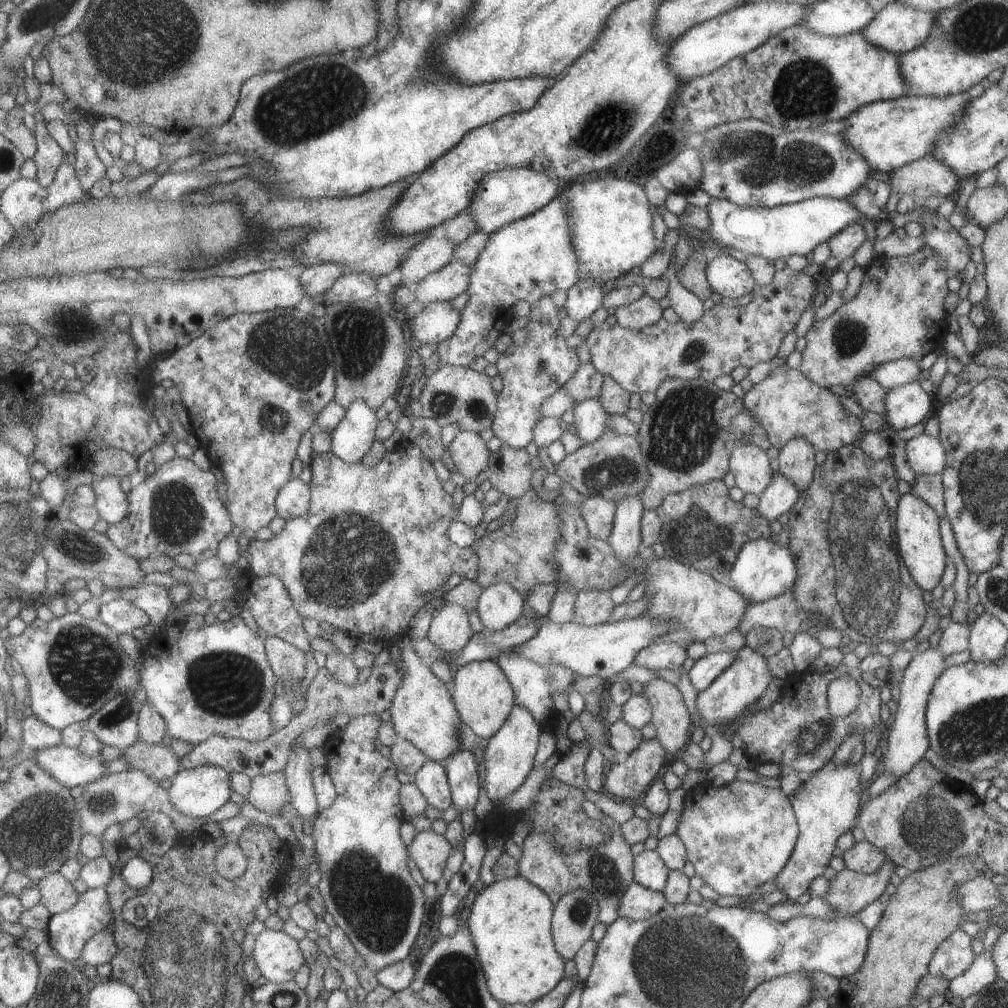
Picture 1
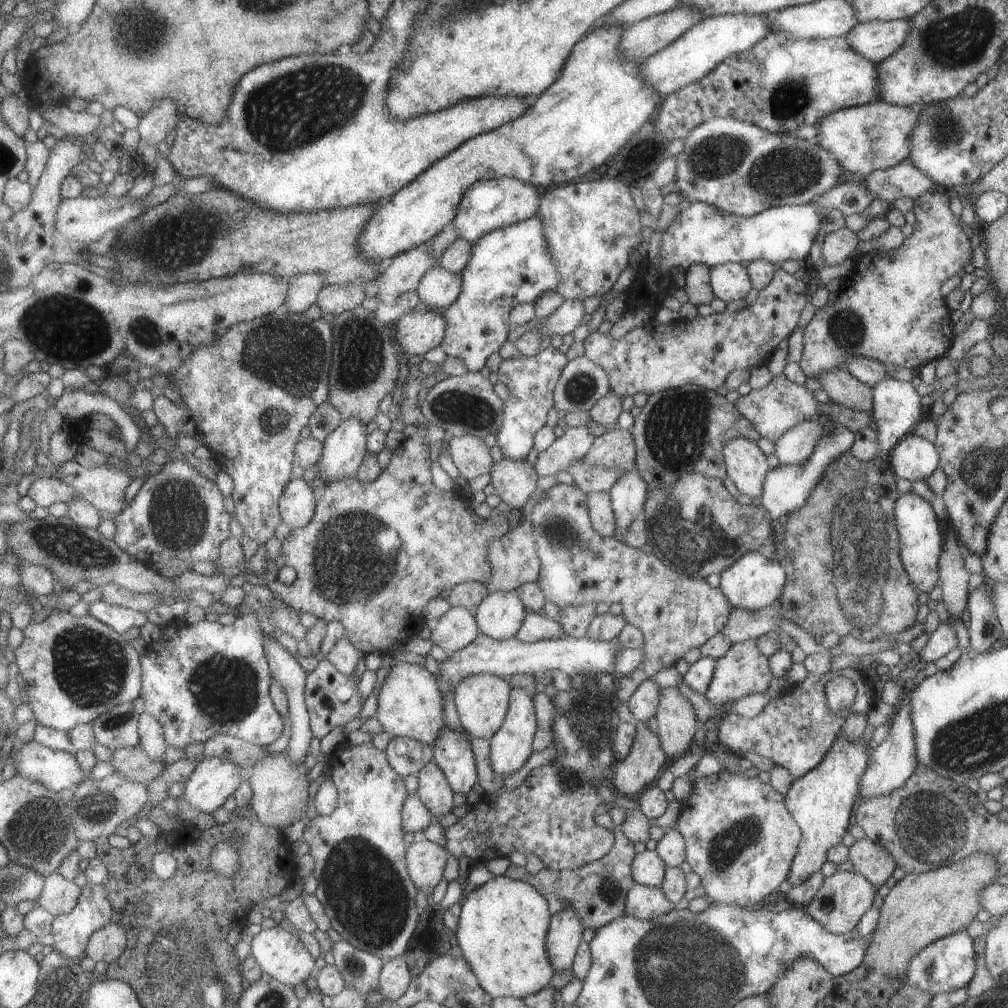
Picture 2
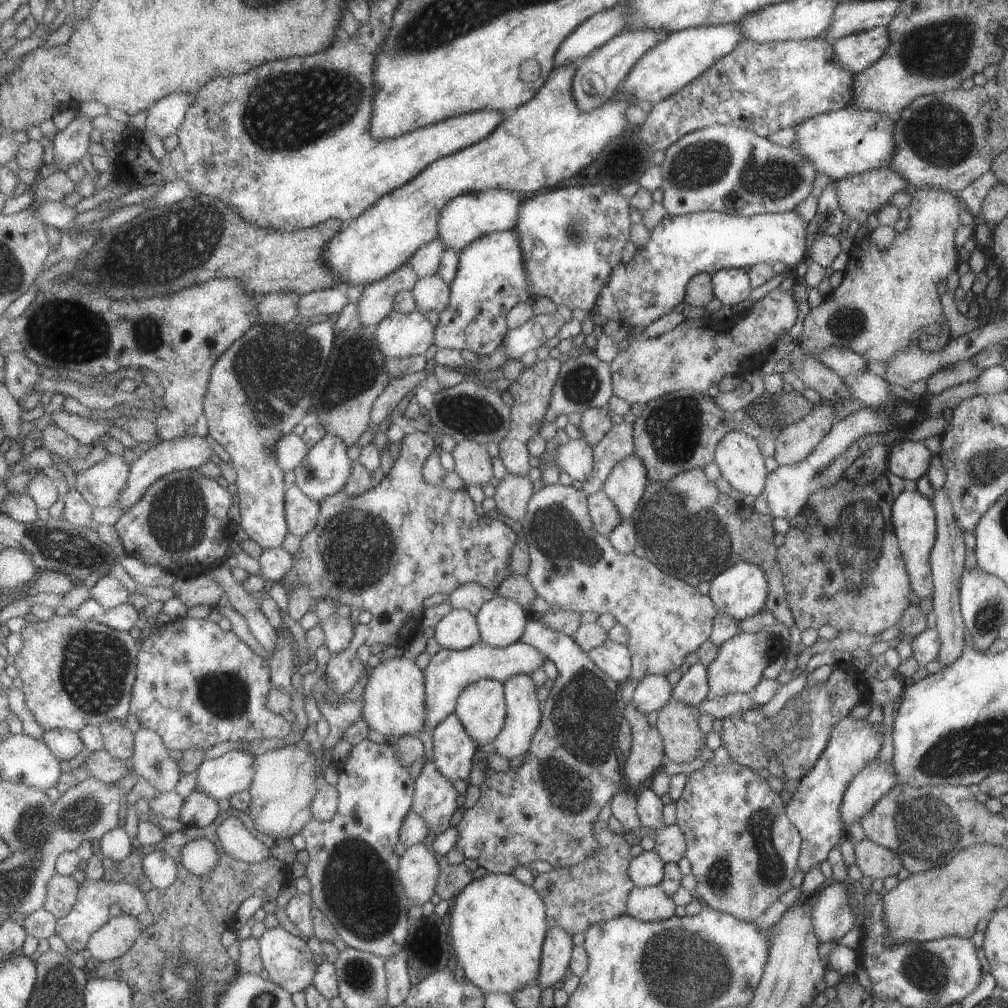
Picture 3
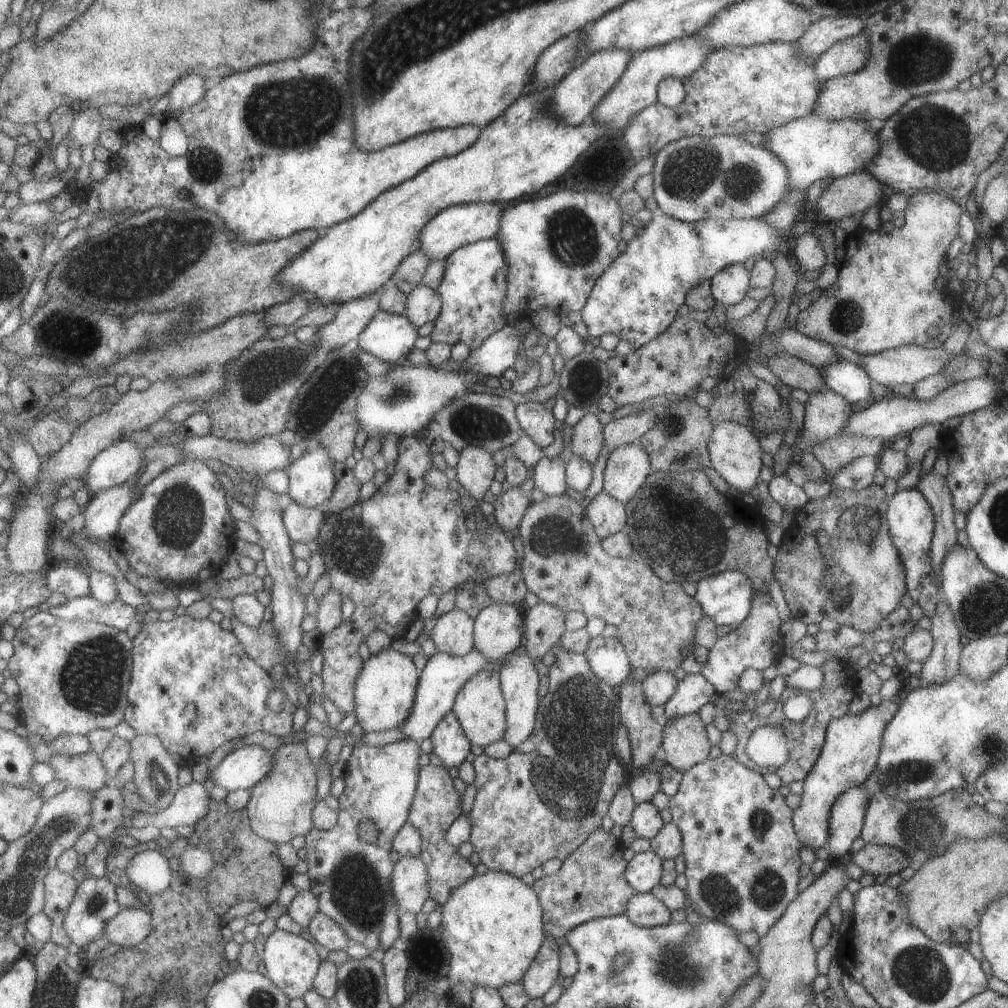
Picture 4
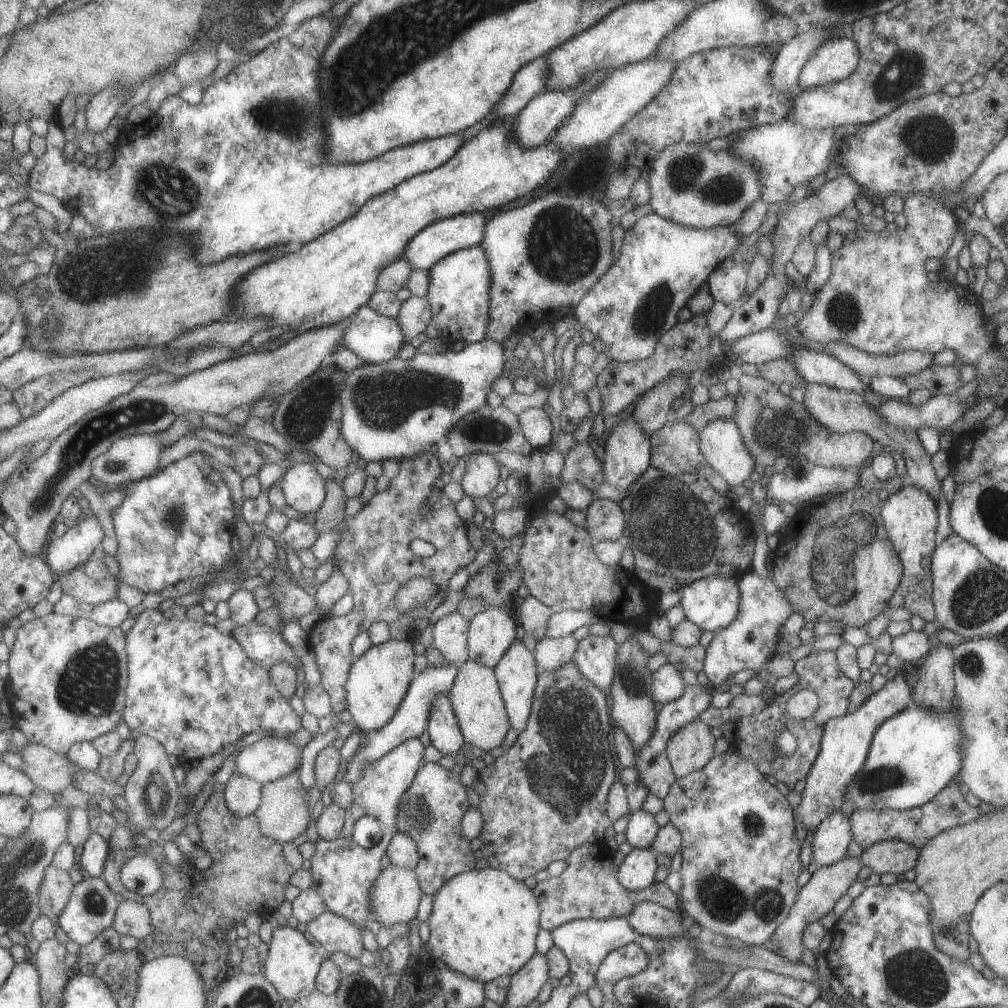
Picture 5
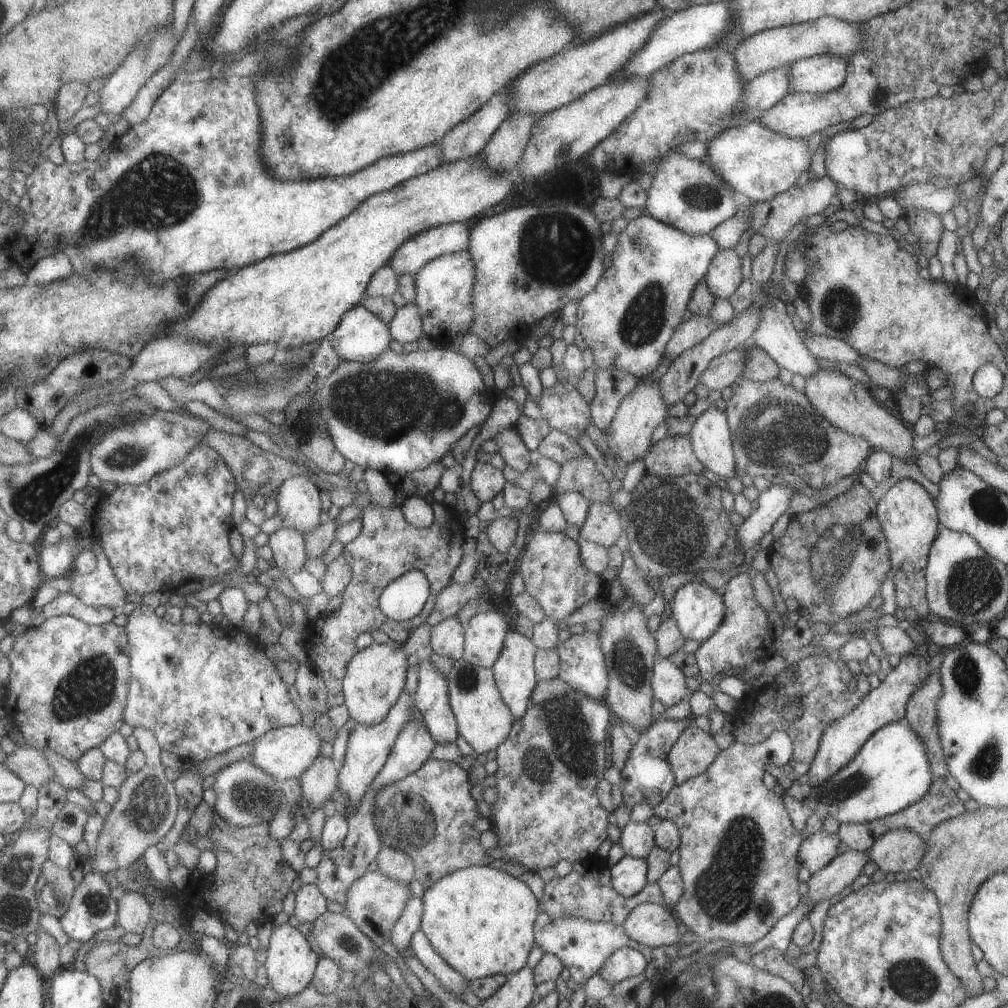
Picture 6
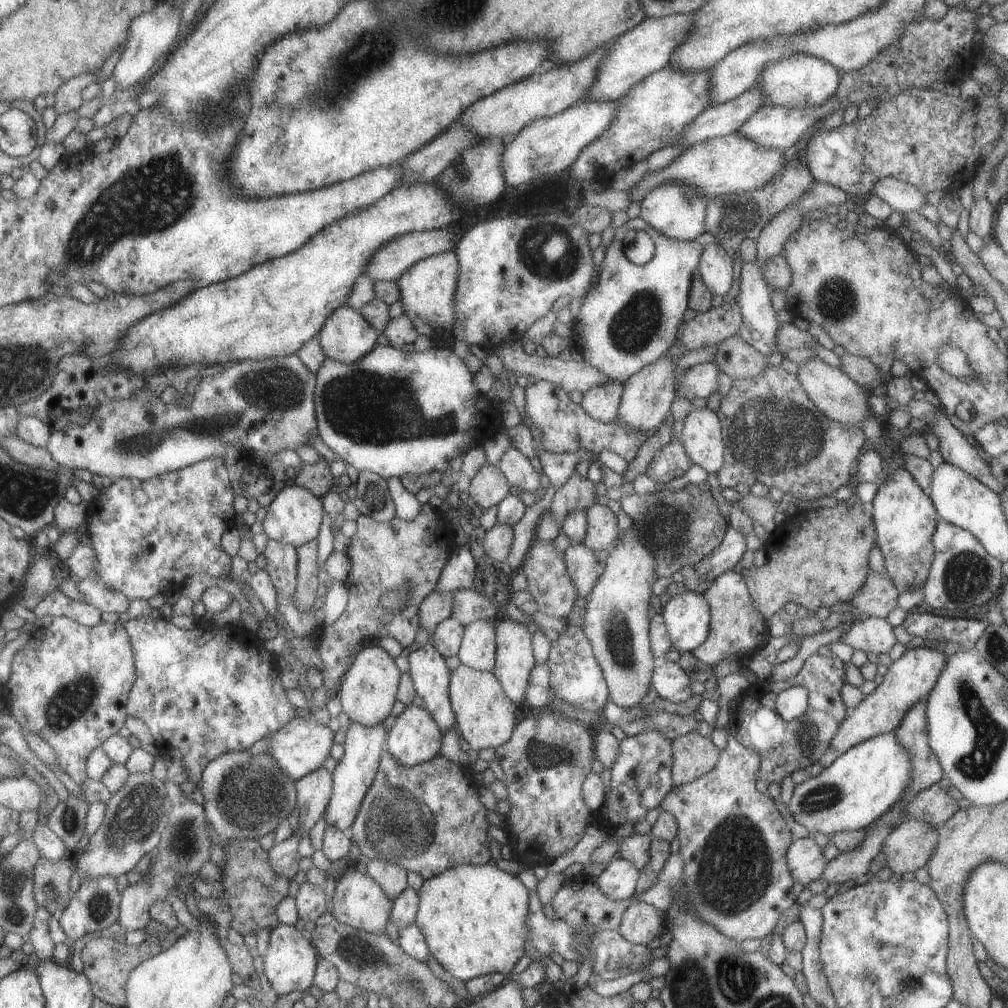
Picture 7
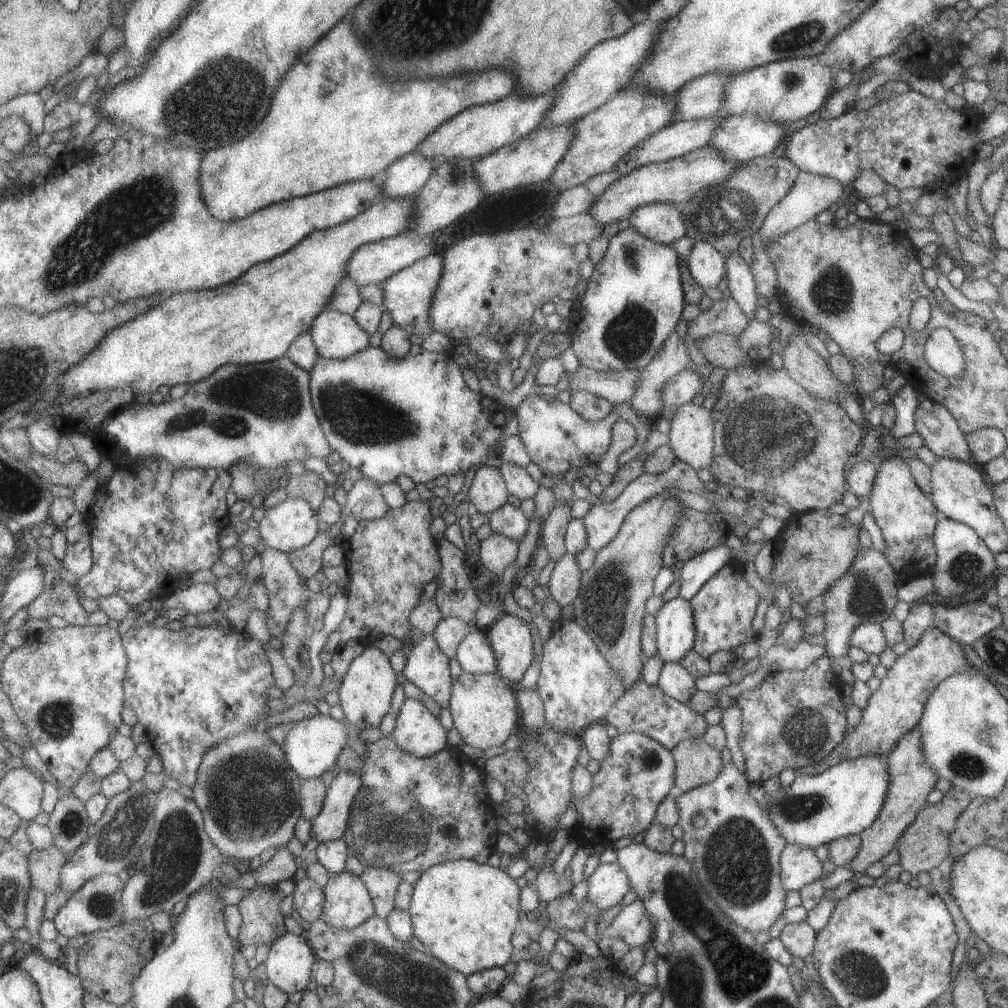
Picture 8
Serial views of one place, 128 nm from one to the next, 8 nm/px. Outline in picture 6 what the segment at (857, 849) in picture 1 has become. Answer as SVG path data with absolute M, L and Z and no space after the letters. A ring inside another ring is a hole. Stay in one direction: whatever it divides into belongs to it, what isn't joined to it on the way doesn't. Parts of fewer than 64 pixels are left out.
M891 829L875 839L866 852L884 873L911 872L920 864L926 841L909 829Z

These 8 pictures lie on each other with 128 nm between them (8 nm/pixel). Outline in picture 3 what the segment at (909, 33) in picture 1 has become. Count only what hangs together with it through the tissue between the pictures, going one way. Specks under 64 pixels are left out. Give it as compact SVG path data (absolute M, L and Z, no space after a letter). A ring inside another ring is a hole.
M877 26L837 38L832 46L835 60L847 72L856 74L883 56L889 46L889 36L885 26Z

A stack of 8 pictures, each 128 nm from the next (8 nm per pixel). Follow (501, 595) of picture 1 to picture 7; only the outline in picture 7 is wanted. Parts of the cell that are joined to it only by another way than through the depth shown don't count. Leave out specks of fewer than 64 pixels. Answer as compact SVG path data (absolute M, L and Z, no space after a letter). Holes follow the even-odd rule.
M495 620L477 621L466 626L457 656L463 664L478 671L491 671L497 665L498 642Z

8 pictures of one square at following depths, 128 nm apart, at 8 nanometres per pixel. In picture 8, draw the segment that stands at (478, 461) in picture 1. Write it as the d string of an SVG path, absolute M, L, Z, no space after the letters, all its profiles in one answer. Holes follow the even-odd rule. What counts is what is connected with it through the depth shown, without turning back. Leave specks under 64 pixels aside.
M483 465L469 488L469 500L486 518L507 504L510 490L499 467Z

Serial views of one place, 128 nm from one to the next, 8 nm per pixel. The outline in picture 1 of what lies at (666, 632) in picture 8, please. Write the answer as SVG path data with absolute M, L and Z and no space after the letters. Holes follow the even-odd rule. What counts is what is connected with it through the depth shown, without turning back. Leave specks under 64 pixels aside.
M763 534L758 539L742 544L729 571L729 580L731 580L731 588L747 603L760 603L789 591L795 573L795 563L788 548L783 548L779 542L772 544L768 536Z

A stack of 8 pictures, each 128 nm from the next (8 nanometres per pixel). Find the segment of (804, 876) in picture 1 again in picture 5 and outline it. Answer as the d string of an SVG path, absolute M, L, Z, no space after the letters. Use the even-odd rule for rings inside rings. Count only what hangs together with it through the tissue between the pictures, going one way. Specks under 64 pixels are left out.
M907 666L901 674L895 675L892 680L885 681L879 690L871 693L867 700L854 711L840 717L828 718L825 721L818 755L804 778L805 785L800 794L801 800L794 813L795 820L802 822L805 828L815 830L825 817L840 810L839 807L844 801L844 790L866 759L875 729L891 716L910 706L912 689L906 683L909 669L910 667Z

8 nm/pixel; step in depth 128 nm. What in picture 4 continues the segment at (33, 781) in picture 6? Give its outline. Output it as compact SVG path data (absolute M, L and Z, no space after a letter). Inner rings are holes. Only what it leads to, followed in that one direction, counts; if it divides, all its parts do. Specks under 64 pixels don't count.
M94 751L82 756L65 756L53 752L48 764L54 770L54 778L64 780L67 786L96 791L111 784L101 756Z

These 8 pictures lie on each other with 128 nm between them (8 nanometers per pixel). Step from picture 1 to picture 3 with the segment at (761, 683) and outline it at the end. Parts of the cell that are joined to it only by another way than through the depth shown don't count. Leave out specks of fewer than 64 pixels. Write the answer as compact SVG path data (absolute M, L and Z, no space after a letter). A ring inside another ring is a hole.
M764 631L752 633L739 633L731 636L727 642L719 646L715 658L707 668L707 685L710 696L721 697L733 693L751 694L755 686L761 681L763 670L775 656L771 644L767 642L768 634Z

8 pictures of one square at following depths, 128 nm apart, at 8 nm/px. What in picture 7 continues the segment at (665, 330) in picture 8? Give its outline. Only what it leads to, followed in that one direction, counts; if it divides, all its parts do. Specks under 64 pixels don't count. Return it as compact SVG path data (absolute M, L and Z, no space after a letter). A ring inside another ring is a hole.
M636 217L627 221L614 230L611 244L604 250L604 257L600 263L600 270L595 286L581 298L581 309L577 314L577 332L582 346L582 356L587 364L606 374L613 381L625 384L625 381L645 368L646 364L655 362L667 352L667 348L676 339L678 324L682 321L683 311L687 308L689 286L692 272L702 251L702 245L695 241L679 241L663 236L659 231L651 228L643 219ZM629 229L643 230L654 244L651 259L643 265L631 263L623 255L623 236Z

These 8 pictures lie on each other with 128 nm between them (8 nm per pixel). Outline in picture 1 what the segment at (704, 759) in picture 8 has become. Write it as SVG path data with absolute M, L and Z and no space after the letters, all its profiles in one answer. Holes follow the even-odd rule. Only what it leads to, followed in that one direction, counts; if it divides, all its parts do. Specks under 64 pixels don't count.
M660 677L643 685L642 692L652 706L650 722L655 728L655 738L672 759L686 748L692 729L681 693L677 686Z

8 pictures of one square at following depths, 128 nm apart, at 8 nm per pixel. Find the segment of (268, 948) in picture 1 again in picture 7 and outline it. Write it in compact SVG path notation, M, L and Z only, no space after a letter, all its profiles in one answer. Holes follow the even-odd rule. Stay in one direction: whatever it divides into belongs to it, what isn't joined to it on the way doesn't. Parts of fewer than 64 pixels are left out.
M281 924L272 930L270 947L264 956L264 972L278 995L291 994L295 990L303 993L313 986L320 960L318 948L312 941L304 938L294 925Z

